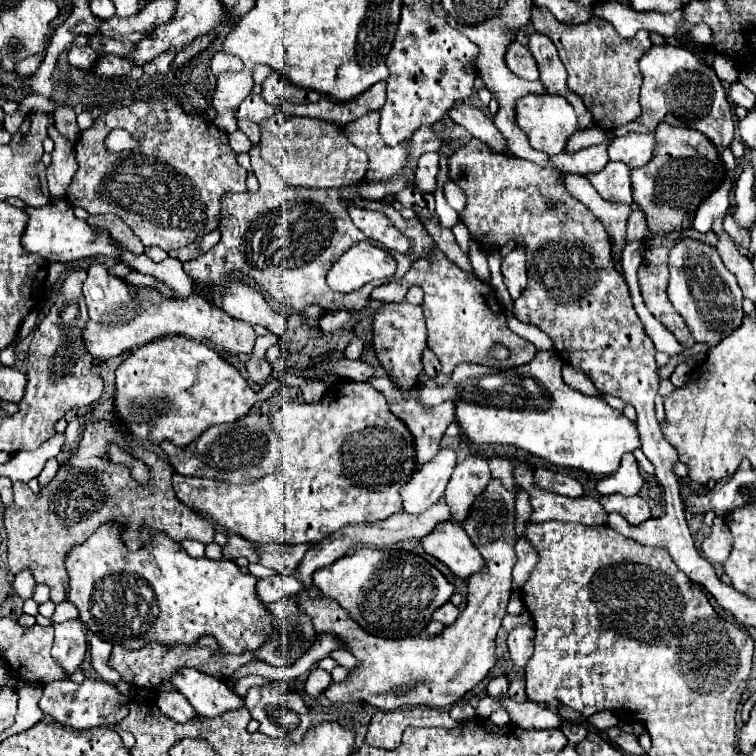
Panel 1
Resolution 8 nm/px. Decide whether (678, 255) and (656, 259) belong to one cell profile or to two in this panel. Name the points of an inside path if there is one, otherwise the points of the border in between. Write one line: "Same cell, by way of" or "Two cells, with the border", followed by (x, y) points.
Two cells, with the border (671, 244), (668, 255), (668, 297), (673, 308), (682, 316), (682, 321), (685, 321), (692, 334)

